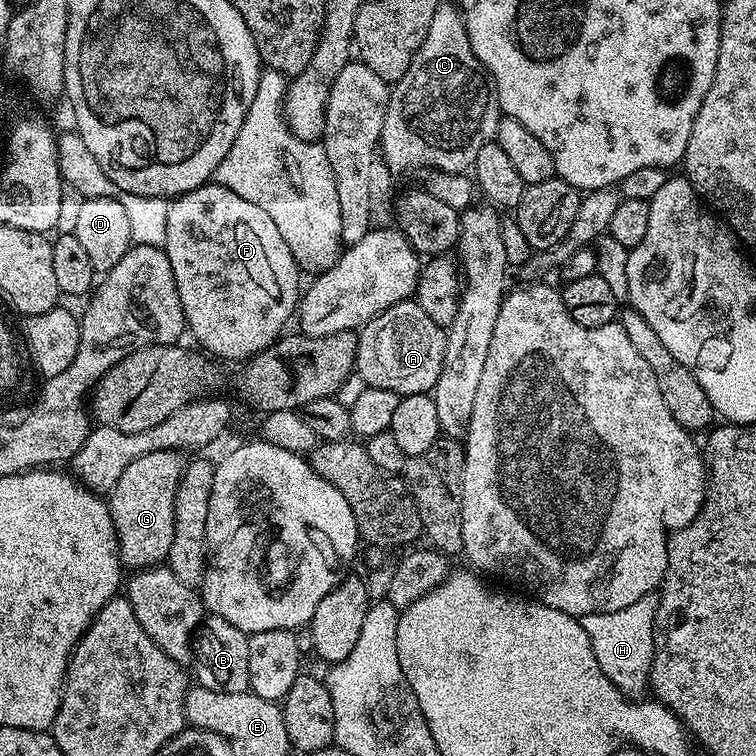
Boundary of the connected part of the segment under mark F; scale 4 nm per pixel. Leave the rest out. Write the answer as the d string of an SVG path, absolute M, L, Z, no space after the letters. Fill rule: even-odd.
M209 182L201 188L183 192L169 203L163 250L170 258L170 270L174 270L187 331L190 336L192 332L205 353L213 352L208 353L213 357L244 362L257 356L280 339L287 329L284 327L288 319L291 316L293 319L297 311L302 295L302 272L286 238L282 238L282 230L274 226L266 210L254 206L254 202L246 202L246 198L238 198L238 194L234 194L234 190L226 190L226 186Z

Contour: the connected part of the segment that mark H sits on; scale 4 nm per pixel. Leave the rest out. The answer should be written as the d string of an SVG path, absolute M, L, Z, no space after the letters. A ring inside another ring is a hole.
M655 595L643 596L634 606L626 606L626 610L579 617L592 643L594 658L598 658L598 666L602 666L602 674L606 674L606 678L630 700L641 699L650 688L648 679L656 649L656 601Z

